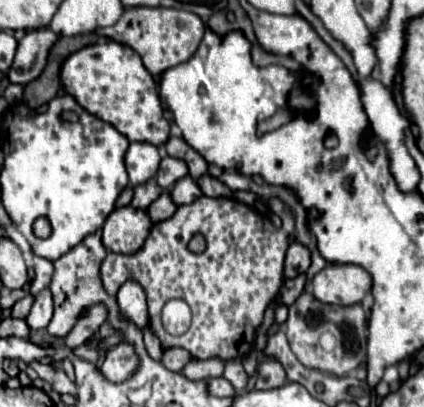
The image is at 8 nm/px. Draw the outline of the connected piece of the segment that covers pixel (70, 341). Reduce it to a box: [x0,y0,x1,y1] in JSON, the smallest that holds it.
[30,306,106,348]

